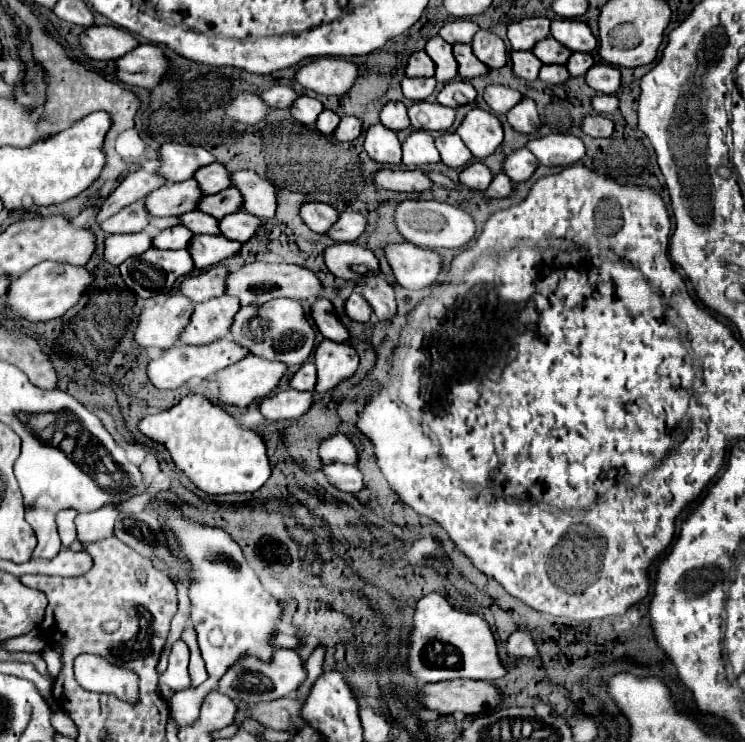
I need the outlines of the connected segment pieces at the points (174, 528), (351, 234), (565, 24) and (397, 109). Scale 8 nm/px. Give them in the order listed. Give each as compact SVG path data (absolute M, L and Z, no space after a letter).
M152 497L150 509L164 519L166 529L174 535L180 557L186 563L186 575L190 581L188 595L192 601L190 619L192 627L198 633L202 659L206 661L206 669L210 673L210 679L194 691L176 693L172 697L170 707L174 719L182 725L190 723L190 719L196 719L204 695L214 689L218 685L218 679L240 659L248 655L266 663L272 659L276 647L270 643L270 639L272 635L276 635L276 621L282 619L282 605L262 587L258 573L246 561L242 547L222 527L212 527L188 519L184 517L180 505L164 501L160 497Z
M344 211L336 221L336 227L328 233L338 243L354 243L368 227L368 219L356 211Z
M556 19L556 21L552 21L550 35L556 41L560 41L564 47L568 47L570 51L592 53L598 45L590 27L584 21L578 21L578 19L568 19L568 21Z
M386 103L380 111L380 123L392 131L402 131L402 129L408 129L410 127L410 119L408 119L408 113L406 113L406 105L404 103Z

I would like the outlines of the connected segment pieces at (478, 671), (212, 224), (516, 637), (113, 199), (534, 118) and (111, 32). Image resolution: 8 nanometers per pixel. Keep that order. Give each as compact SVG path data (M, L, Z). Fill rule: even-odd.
M440 593L424 595L414 613L414 627L410 633L410 671L424 683L464 679L494 681L508 673L508 667L500 661L494 633L490 625L474 613L454 609Z
M190 211L188 215L180 217L182 223L192 233L208 233L208 235L220 235L220 221L212 215L206 215L204 211Z
M528 629L514 631L506 641L506 649L508 649L508 655L512 657L536 657L538 655L538 647Z
M159 159L153 160L153 172L146 171L144 169L138 169L138 171L132 171L128 173L122 183L116 187L116 191L112 195L106 197L100 213L98 213L98 223L102 223L104 219L108 219L108 215L114 215L116 211L120 211L122 207L126 207L128 203L134 203L134 201L140 201L144 199L148 193L152 193L154 189L160 189L162 185L166 185L168 181L164 177L160 177L157 173L157 169L161 164Z
M524 99L524 103L518 103L514 111L508 111L508 123L514 131L522 135L536 135L540 131L540 115L536 111L536 103L532 99Z
M94 25L80 35L82 49L88 57L100 61L116 61L134 47L138 41L122 27L116 25Z

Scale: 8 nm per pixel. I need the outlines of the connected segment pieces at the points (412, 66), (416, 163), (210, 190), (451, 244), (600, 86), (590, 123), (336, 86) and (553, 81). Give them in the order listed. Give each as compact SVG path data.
M416 51L408 59L406 67L406 77L434 77L434 61L428 57L426 51Z
M412 131L412 135L402 143L402 163L406 167L420 167L430 163L440 163L438 149L434 145L434 137L428 131Z
M212 163L208 167L202 167L200 171L196 171L194 177L200 183L200 187L204 187L204 195L214 195L232 187L230 171L222 163Z
M418 199L402 201L396 209L396 225L406 241L424 249L442 249L442 247L460 249L468 245L476 235L474 219L466 211L438 201L418 201Z
M594 65L584 75L586 83L600 93L618 93L622 87L622 75L616 67L610 65Z
M588 115L582 121L582 131L592 137L610 137L614 133L614 123L604 115Z
M320 57L296 71L296 81L318 95L342 97L358 79L358 65L342 57Z
M542 65L540 69L540 79L550 85L562 85L568 81L568 77L568 69L560 65Z

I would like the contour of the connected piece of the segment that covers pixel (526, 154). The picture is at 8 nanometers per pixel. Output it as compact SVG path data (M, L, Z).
M518 149L514 151L506 161L504 161L504 173L514 181L514 183L524 183L532 177L536 171L538 161L528 149Z

